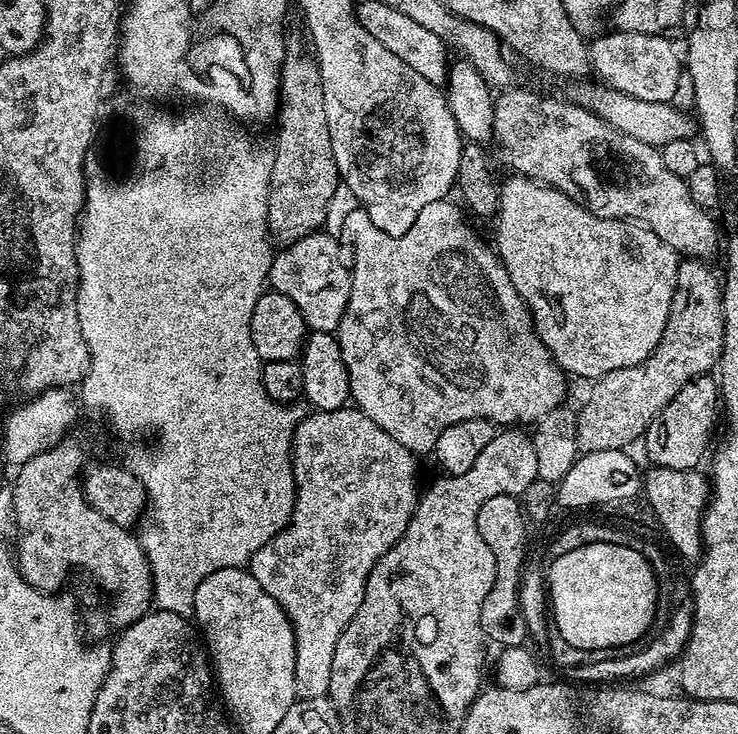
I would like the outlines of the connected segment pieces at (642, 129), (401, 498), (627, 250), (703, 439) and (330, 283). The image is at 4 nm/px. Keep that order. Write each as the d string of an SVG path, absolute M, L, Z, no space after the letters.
M584 78L572 88L570 99L573 104L590 110L598 118L602 118L610 126L622 130L622 134L630 134L630 138L638 138L638 142L653 144L661 148L666 142L674 142L674 138L689 139L694 132L694 120L689 113L678 110L671 102L642 102L642 98L634 98L630 94L622 94L609 88L603 82L591 84L591 79Z
M355 406L333 412L313 411L305 415L292 436L292 469L296 478L292 521L253 554L250 571L292 622L296 638L294 680L299 699L328 696L330 666L334 666L338 638L358 614L374 566L400 541L420 499L422 488L416 485L416 460L402 442L390 438L378 422Z
M509 175L500 186L500 210L496 224L496 240L494 247L504 263L506 274L510 274L510 282L514 282L514 290L526 302L528 309L536 322L536 331L540 333L540 339L550 350L556 365L563 368L569 377L581 376L587 382L595 382L601 376L610 374L614 370L622 370L630 366L638 366L658 346L662 338L662 330L666 330L666 318L670 318L670 302L676 293L676 279L678 278L678 266L681 257L676 248L666 246L658 234L651 232L643 224L637 224L631 220L611 220L596 216L589 208L585 208L576 200L570 199L562 190L552 188L549 184L541 184L538 180L532 180L528 176Z
M711 375L699 376L678 394L648 424L648 430L642 437L642 445L648 451L649 465L670 470L696 470L701 467L700 459L708 452L708 443L712 440L712 430L718 426L718 409L722 397L717 384Z
M328 230L312 232L277 251L268 271L271 291L286 294L302 314L313 332L335 333L346 314L350 302L352 274L346 256L340 253L340 244Z

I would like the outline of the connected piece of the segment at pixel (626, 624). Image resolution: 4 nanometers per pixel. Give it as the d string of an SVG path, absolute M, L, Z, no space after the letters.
M616 544L581 546L547 565L550 616L570 645L625 647L649 631L655 618L656 578L638 550Z

